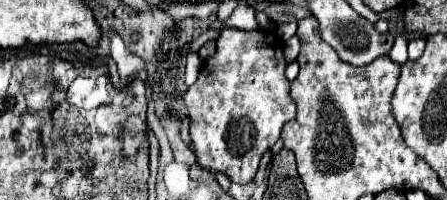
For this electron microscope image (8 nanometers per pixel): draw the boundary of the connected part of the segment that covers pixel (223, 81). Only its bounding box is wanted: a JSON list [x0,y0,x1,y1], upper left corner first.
[183,27,295,183]

